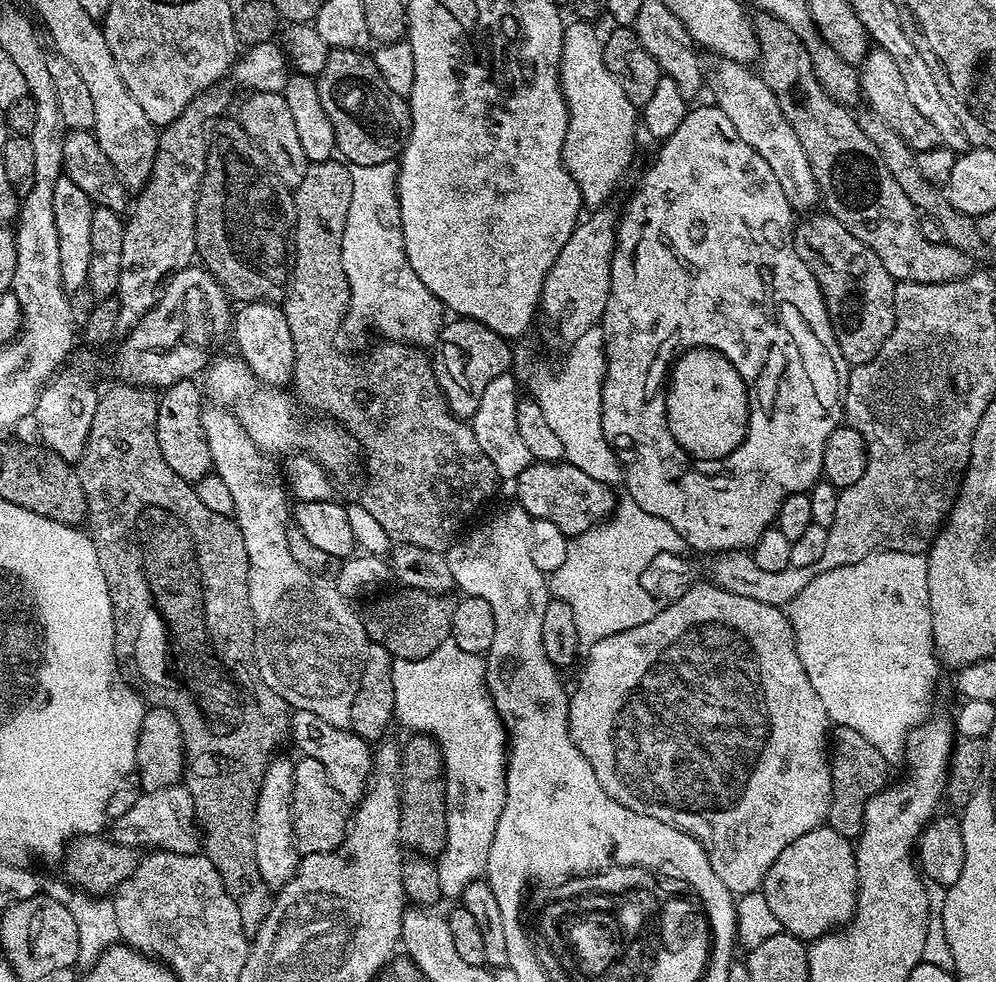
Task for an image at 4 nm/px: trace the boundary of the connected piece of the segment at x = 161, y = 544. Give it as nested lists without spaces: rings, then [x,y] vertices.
[[[117,382],[106,394],[100,396],[98,410],[94,414],[94,422],[90,430],[90,438],[86,442],[86,450],[78,461],[78,471],[82,490],[86,490],[86,506],[88,518],[87,531],[94,550],[98,554],[98,566],[102,566],[102,575],[106,578],[106,586],[110,590],[112,603],[112,621],[116,635],[116,655],[121,661],[132,660],[136,668],[123,669],[122,676],[131,684],[141,697],[153,708],[165,708],[178,718],[178,726],[182,730],[184,750],[186,753],[186,767],[182,777],[183,787],[188,789],[194,802],[198,827],[202,833],[203,855],[214,862],[220,871],[222,886],[226,886],[226,894],[234,898],[238,906],[238,918],[242,918],[242,926],[248,937],[255,936],[256,932],[266,922],[266,914],[270,914],[274,899],[273,889],[262,882],[262,874],[258,871],[256,861],[256,847],[254,846],[254,814],[256,812],[256,789],[262,782],[264,771],[268,768],[270,757],[290,732],[290,709],[286,701],[262,678],[256,669],[254,658],[254,630],[256,623],[252,617],[250,606],[250,590],[248,589],[248,555],[246,542],[242,542],[242,530],[236,525],[232,516],[214,514],[199,500],[195,487],[186,483],[170,466],[166,466],[166,458],[162,458],[162,450],[158,450],[158,406],[160,405],[157,393],[150,388],[140,388],[137,384]]]

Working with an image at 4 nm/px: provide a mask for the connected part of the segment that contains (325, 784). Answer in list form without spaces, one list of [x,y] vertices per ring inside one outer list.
[[[300,756],[292,765],[294,798],[292,799],[292,829],[296,851],[301,857],[332,852],[344,840],[350,823],[350,805],[330,786],[330,778],[322,762]]]

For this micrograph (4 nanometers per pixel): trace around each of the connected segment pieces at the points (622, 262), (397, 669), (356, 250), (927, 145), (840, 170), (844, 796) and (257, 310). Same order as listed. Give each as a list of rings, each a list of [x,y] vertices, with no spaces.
[[[715,106],[693,107],[686,114],[686,118],[682,118],[682,126],[678,126],[678,130],[674,130],[674,134],[670,134],[670,138],[663,141],[657,148],[660,149],[657,150],[652,165],[645,170],[644,177],[641,178],[640,185],[636,188],[636,193],[625,202],[624,212],[622,208],[616,226],[616,249],[610,266],[610,298],[606,302],[602,321],[605,362],[604,385],[602,386],[602,434],[611,444],[616,459],[620,462],[622,484],[623,487],[628,487],[627,499],[642,506],[642,510],[646,510],[646,514],[654,514],[658,518],[670,522],[670,526],[674,526],[674,530],[678,530],[678,534],[682,534],[689,549],[696,551],[697,548],[700,552],[708,552],[707,554],[742,552],[751,550],[758,542],[760,535],[775,525],[780,504],[786,502],[786,498],[790,498],[790,494],[808,492],[821,479],[824,470],[822,466],[824,447],[830,434],[836,428],[841,427],[844,420],[844,387],[848,385],[850,365],[844,359],[842,350],[836,341],[832,320],[828,316],[828,307],[816,281],[816,275],[806,266],[806,262],[802,262],[802,258],[796,252],[796,246],[793,243],[794,219],[792,220],[792,216],[794,216],[794,209],[790,206],[786,194],[782,194],[782,186],[778,186],[778,178],[774,178],[774,170],[770,170],[766,158],[762,158],[762,154],[758,154],[758,150],[754,150],[754,146],[746,146],[746,142],[742,142],[738,130],[734,130],[734,122],[730,122],[730,118],[726,118],[726,114],[722,114],[722,110]]]
[[[445,642],[421,660],[392,661],[394,678],[394,720],[409,728],[409,733],[424,733],[436,740],[441,748],[445,772],[445,848],[435,861],[441,894],[444,898],[463,897],[470,882],[481,879],[488,871],[490,842],[494,842],[494,830],[498,826],[498,814],[506,802],[506,770],[510,740],[506,735],[503,720],[496,712],[492,696],[488,693],[486,670],[488,665],[483,655],[466,653],[461,647]]]
[[[382,162],[378,166],[358,166],[351,165],[352,181],[354,182],[354,190],[350,194],[350,210],[346,214],[346,226],[342,234],[342,270],[348,279],[348,289],[350,290],[350,298],[348,299],[348,315],[345,316],[342,325],[343,331],[360,332],[367,324],[373,324],[378,331],[381,332],[383,339],[388,342],[399,342],[409,346],[428,346],[435,345],[442,327],[442,319],[440,320],[440,312],[442,313],[442,305],[438,298],[434,298],[434,294],[430,294],[430,290],[426,290],[426,286],[422,286],[422,278],[418,278],[418,274],[414,274],[414,270],[410,266],[410,262],[406,258],[406,250],[404,249],[404,235],[402,234],[402,226],[400,225],[400,207],[398,206],[398,198],[396,197],[396,173],[397,165],[393,162]]]
[[[877,46],[873,47],[863,64],[859,65],[858,75],[866,104],[868,100],[867,107],[875,116],[882,118],[882,122],[886,122],[886,126],[890,126],[890,130],[899,134],[912,147],[913,152],[925,152],[941,143],[933,123],[924,118],[921,111],[910,102],[909,95],[906,94],[905,79],[902,78],[897,63],[886,50]]]
[[[757,11],[755,15],[751,22],[760,43],[759,75],[770,86],[774,98],[778,98],[786,122],[790,122],[794,134],[798,134],[798,142],[802,142],[802,150],[806,150],[806,158],[810,158],[810,170],[814,170],[820,187],[823,207],[828,207],[827,215],[842,222],[858,242],[874,250],[897,282],[937,284],[970,275],[974,271],[971,256],[943,242],[931,244],[923,237],[920,213],[910,198],[902,194],[902,186],[898,186],[894,174],[886,170],[882,154],[878,154],[874,142],[860,129],[859,119],[826,94],[814,74],[810,54],[795,30],[769,12]]]
[[[837,727],[830,736],[830,763],[832,765],[832,801],[828,811],[827,827],[849,838],[859,837],[864,828],[866,802],[889,783],[888,761],[858,734],[858,730]]]
[[[263,300],[262,302],[254,302],[253,304],[245,304],[243,306],[237,307],[234,312],[234,319],[232,321],[232,326],[230,329],[231,335],[236,336],[236,348],[238,351],[239,359],[243,360],[244,365],[249,368],[252,373],[259,378],[264,384],[269,384],[271,388],[283,388],[287,389],[292,383],[292,375],[294,374],[294,338],[290,338],[290,326],[286,326],[286,314],[284,313],[283,307],[279,303],[269,302]]]

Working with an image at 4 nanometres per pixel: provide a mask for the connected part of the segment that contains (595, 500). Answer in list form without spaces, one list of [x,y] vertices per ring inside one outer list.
[[[567,462],[528,464],[515,480],[514,488],[515,503],[521,504],[533,520],[554,522],[554,526],[558,526],[558,530],[562,530],[562,534],[569,538],[604,523],[618,503],[618,496],[612,493],[615,491],[609,485],[590,478],[590,474],[582,474],[578,466]]]

